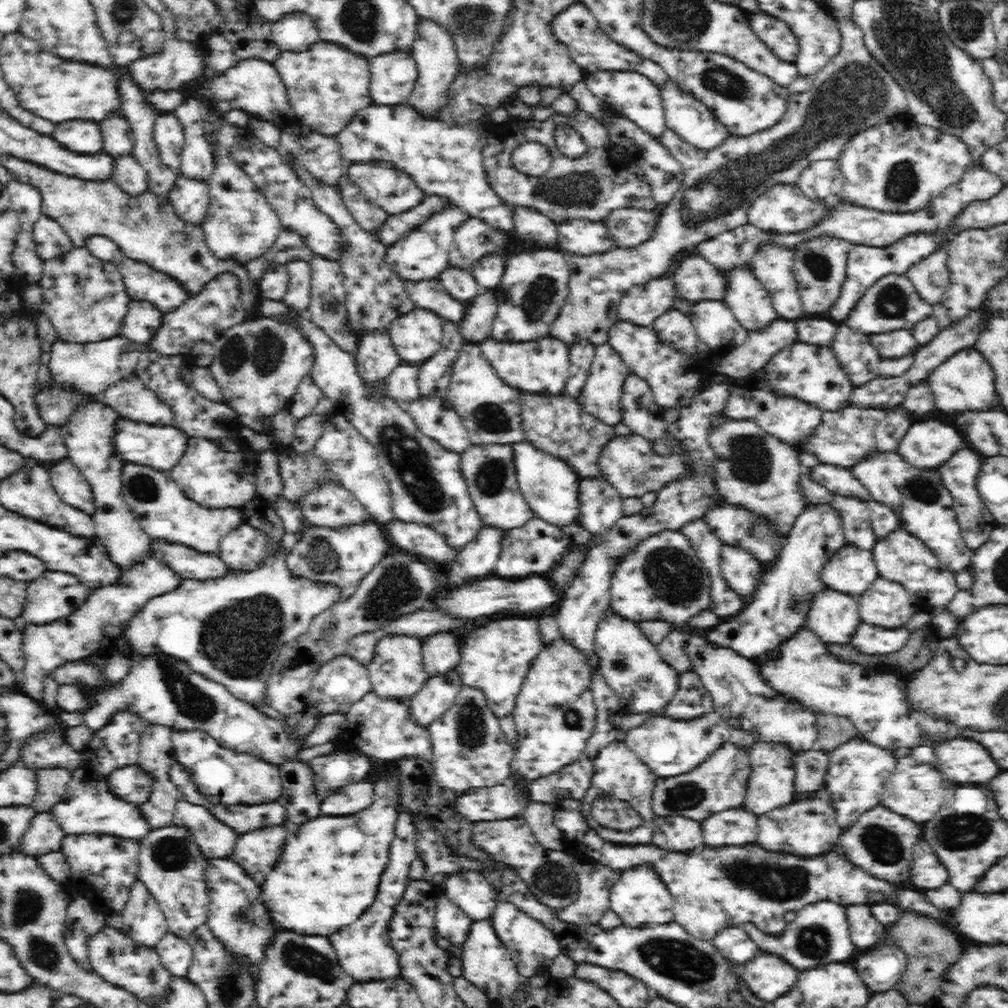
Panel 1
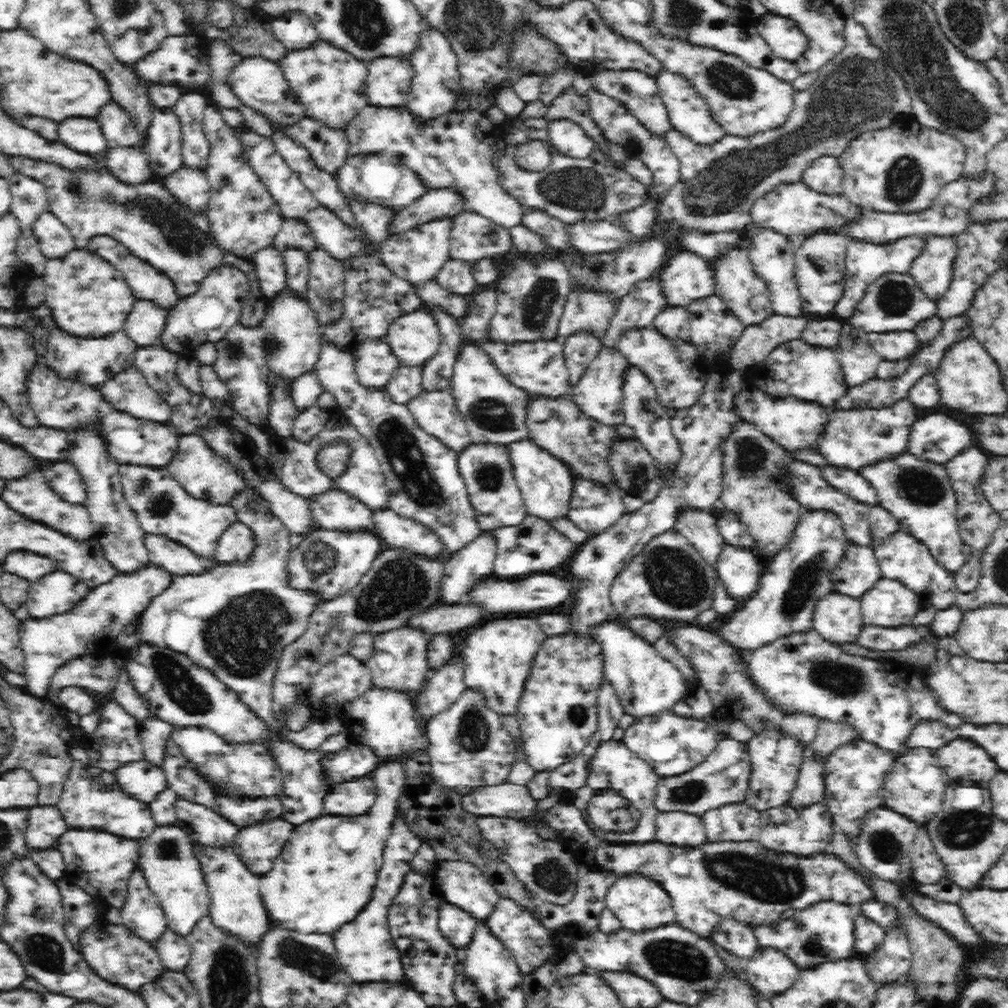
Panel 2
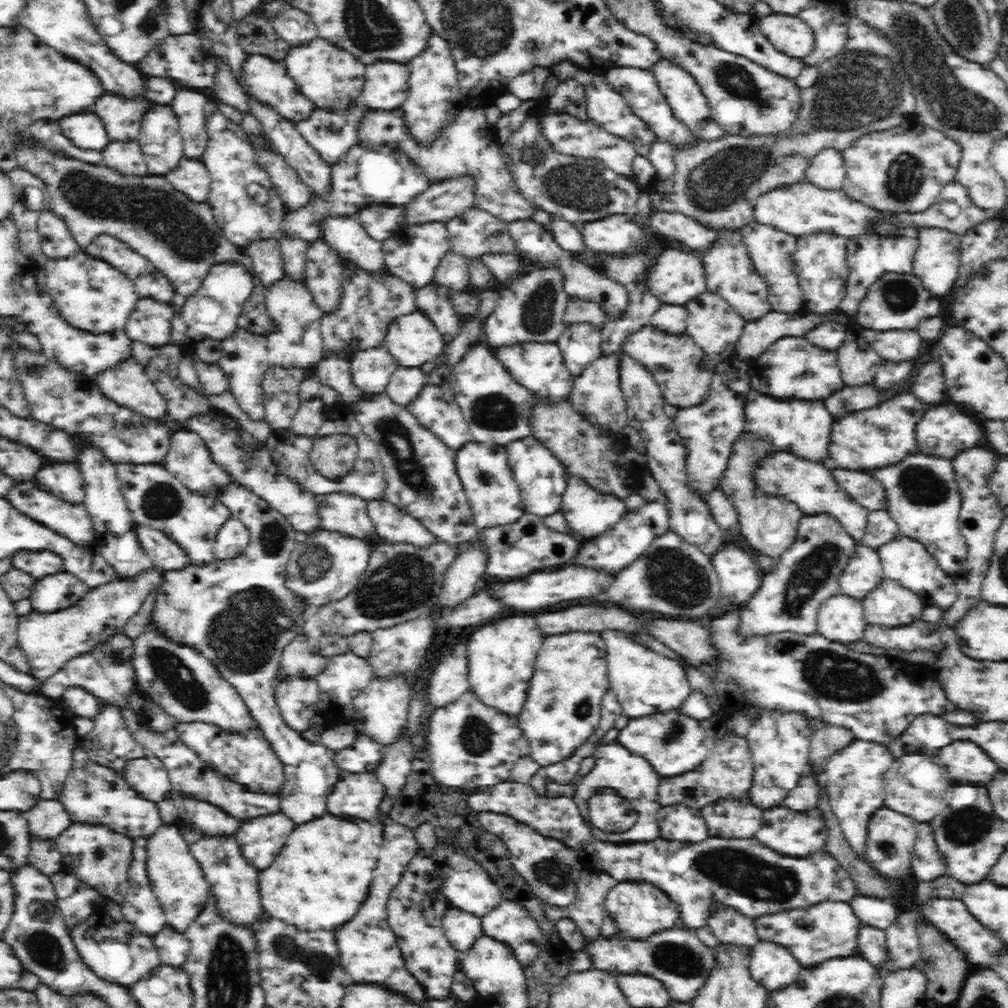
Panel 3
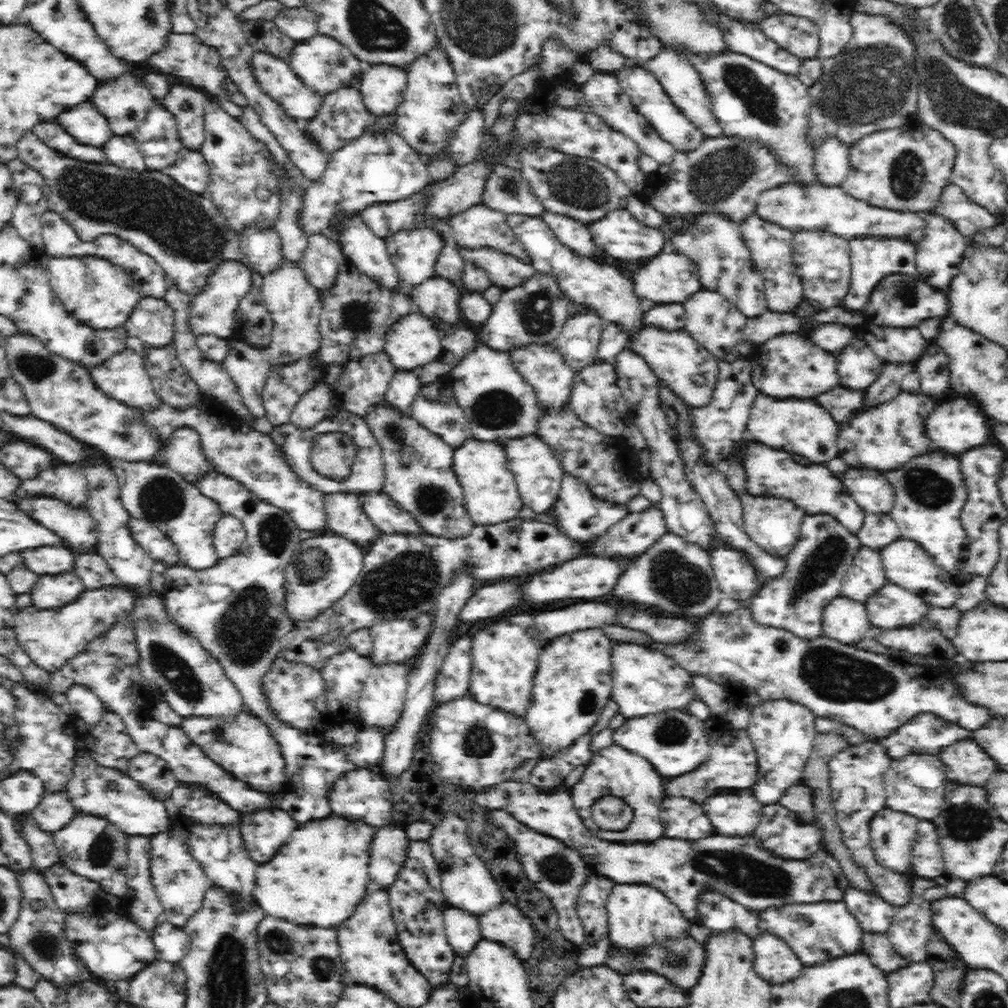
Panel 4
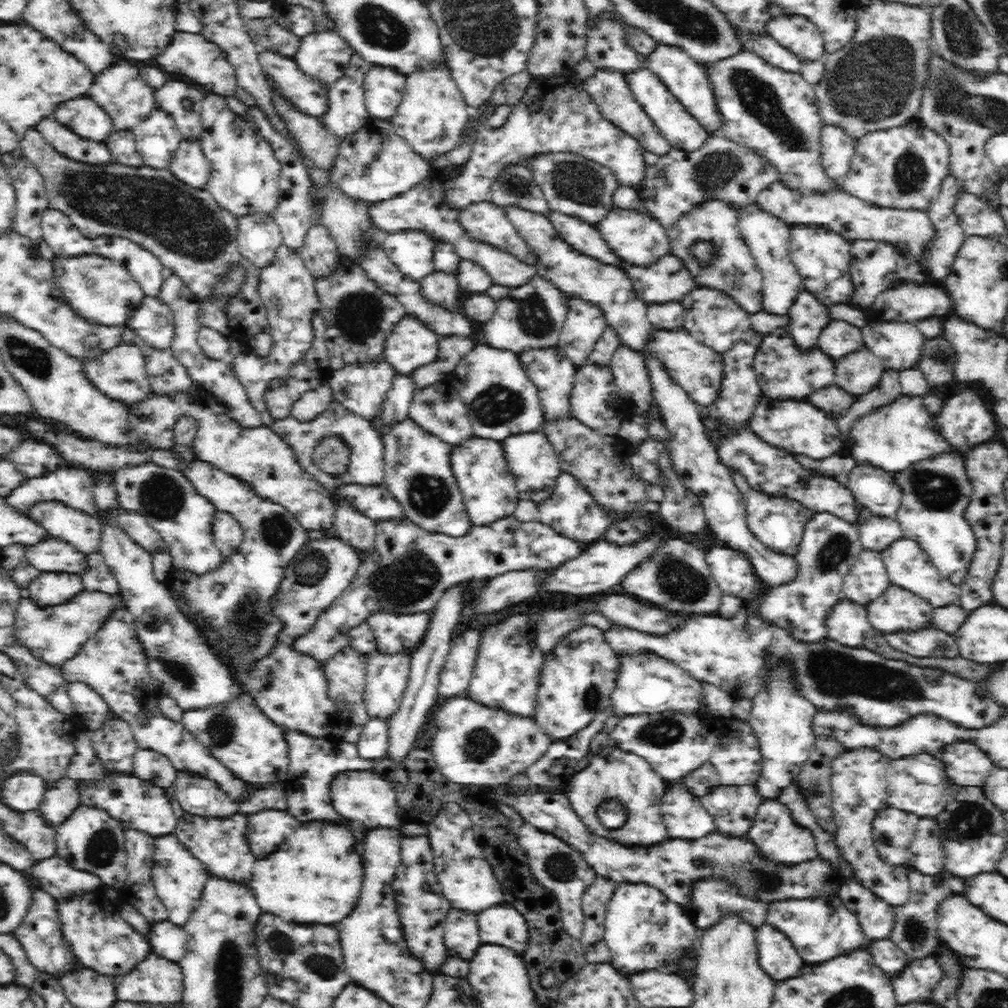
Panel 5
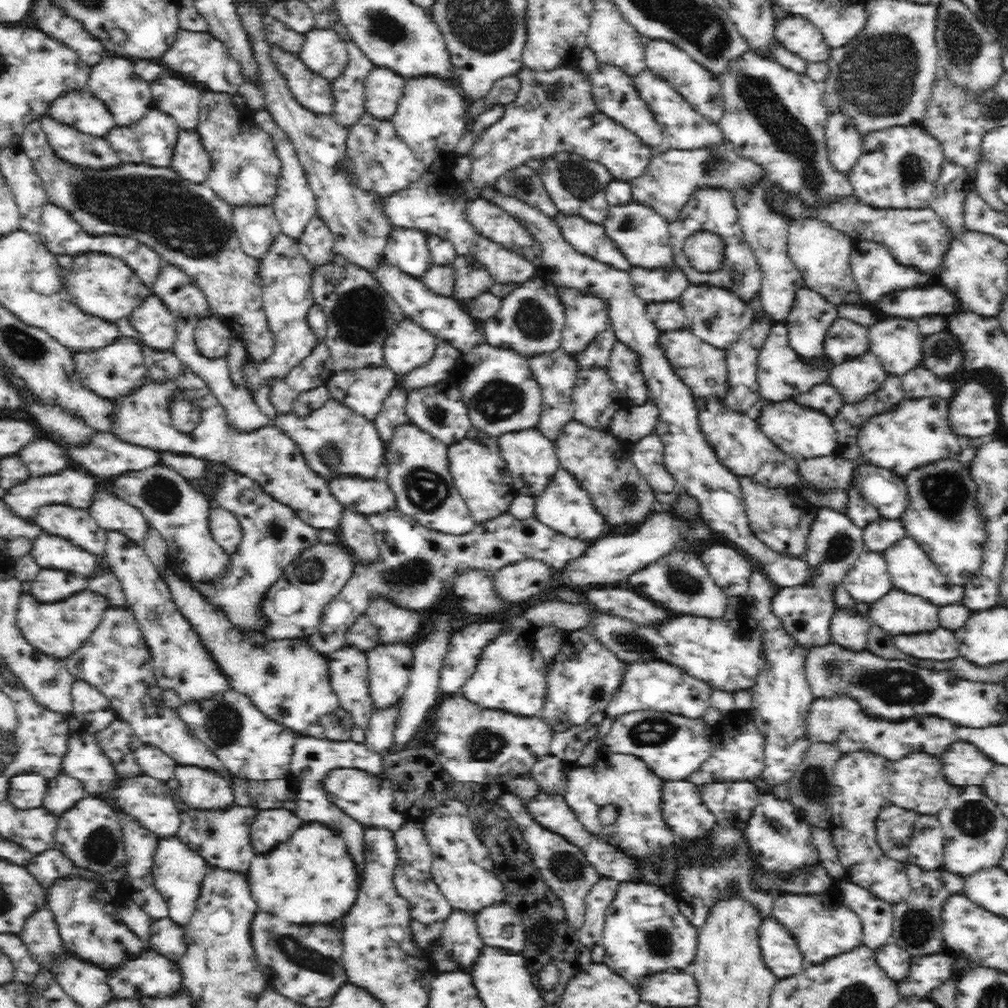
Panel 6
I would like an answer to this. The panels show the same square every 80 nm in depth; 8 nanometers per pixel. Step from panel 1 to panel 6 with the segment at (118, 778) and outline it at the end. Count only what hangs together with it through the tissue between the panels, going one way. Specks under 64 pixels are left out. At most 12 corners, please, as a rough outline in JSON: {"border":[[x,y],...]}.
{"border":[[141,744],[135,755],[142,775],[174,784],[176,761]]}

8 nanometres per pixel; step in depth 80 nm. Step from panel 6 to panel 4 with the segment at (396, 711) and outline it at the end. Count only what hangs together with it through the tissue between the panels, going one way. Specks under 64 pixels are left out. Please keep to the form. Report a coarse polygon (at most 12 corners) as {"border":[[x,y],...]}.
{"border":[[364,726],[348,758],[366,769],[382,760],[385,734]]}

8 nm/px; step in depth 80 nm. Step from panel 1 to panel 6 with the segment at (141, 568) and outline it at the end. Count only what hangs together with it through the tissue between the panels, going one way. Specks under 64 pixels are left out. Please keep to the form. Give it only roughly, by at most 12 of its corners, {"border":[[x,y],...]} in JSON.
{"border":[[90,590],[51,603],[26,593],[16,618],[26,641],[66,660],[102,620]]}

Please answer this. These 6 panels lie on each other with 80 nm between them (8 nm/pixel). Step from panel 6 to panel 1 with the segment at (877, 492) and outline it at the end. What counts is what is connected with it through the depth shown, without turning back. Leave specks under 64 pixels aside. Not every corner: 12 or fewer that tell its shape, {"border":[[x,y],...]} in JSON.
{"border":[[821,462],[812,479],[832,493],[873,499],[852,469]]}

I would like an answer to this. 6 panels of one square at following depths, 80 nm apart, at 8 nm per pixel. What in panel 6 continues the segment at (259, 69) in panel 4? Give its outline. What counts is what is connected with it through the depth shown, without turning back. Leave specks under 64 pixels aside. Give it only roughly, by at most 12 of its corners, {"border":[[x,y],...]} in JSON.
{"border":[[294,51],[273,55],[300,104],[334,111],[332,80]]}

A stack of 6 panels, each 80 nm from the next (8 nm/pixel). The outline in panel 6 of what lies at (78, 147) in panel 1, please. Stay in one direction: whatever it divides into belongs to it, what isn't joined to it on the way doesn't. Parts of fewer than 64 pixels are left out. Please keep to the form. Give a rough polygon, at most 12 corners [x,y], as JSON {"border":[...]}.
{"border":[[87,89],[56,98],[47,116],[98,137],[116,126]]}

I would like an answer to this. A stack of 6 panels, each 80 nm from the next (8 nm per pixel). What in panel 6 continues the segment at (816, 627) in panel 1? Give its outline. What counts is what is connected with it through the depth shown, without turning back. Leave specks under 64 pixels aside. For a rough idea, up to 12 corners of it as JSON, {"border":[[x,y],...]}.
{"border":[[837,609],[831,640],[845,650],[863,652],[870,622]]}

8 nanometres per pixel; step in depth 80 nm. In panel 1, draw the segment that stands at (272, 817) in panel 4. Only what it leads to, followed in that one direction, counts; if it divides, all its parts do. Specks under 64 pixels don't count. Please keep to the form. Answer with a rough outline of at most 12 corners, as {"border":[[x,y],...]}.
{"border":[[284,824],[238,835],[232,858],[262,882],[282,854]]}

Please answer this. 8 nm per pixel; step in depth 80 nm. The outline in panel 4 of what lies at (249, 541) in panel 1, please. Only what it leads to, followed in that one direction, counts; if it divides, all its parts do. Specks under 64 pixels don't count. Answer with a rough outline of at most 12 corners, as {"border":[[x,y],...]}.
{"border":[[223,514],[213,542],[217,556],[242,550],[247,532],[238,518]]}

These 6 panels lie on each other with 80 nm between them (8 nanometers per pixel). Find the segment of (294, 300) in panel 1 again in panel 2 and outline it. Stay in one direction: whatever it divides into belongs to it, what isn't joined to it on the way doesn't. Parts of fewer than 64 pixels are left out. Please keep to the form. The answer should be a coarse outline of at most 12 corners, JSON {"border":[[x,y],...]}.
{"border":[[285,247],[287,288],[306,297],[307,251]]}

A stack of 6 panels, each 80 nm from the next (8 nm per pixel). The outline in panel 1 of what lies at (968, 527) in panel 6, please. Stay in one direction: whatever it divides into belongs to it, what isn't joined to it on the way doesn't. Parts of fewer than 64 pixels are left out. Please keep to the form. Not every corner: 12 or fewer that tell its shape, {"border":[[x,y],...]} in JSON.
{"border":[[874,452],[851,469],[943,567],[975,552],[938,467]]}

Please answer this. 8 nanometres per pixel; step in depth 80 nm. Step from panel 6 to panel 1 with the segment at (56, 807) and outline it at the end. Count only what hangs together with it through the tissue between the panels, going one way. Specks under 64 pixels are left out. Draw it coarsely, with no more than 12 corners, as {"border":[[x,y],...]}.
{"border":[[51,810],[34,813],[18,846],[24,854],[58,851],[64,829]]}

